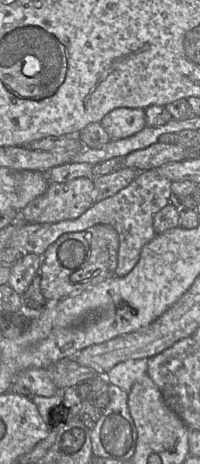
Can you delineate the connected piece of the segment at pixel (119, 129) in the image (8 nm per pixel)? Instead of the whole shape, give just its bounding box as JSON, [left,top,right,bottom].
[100,107,146,139]

